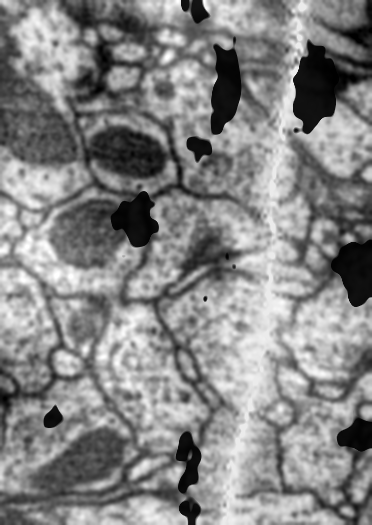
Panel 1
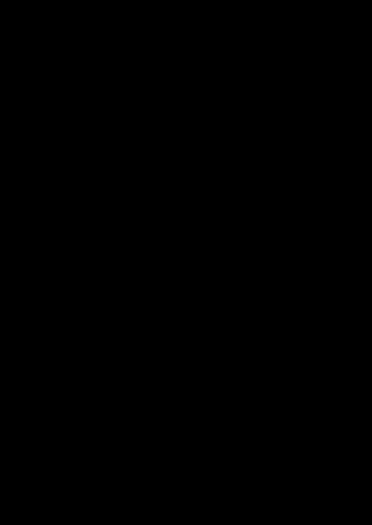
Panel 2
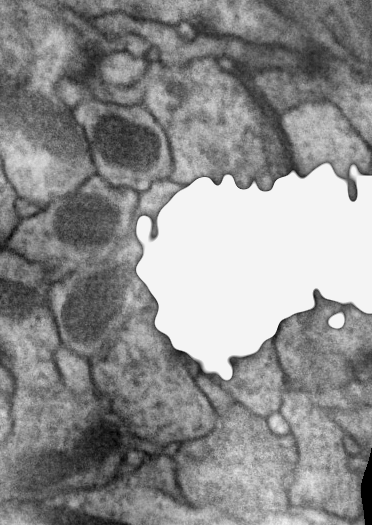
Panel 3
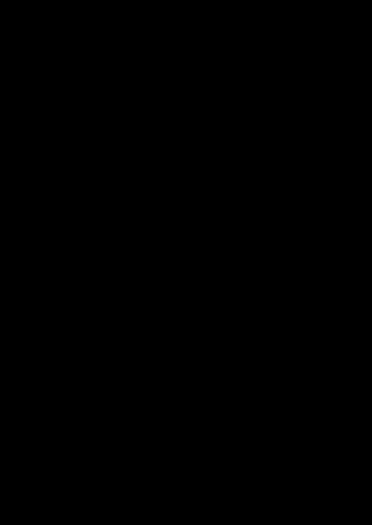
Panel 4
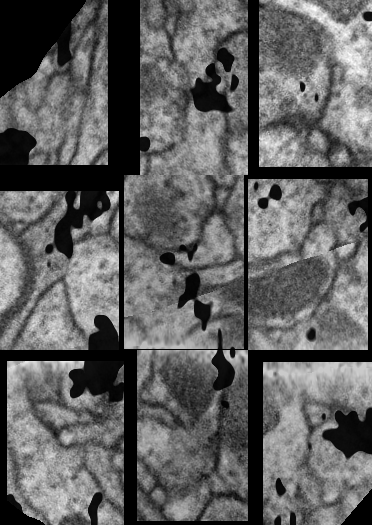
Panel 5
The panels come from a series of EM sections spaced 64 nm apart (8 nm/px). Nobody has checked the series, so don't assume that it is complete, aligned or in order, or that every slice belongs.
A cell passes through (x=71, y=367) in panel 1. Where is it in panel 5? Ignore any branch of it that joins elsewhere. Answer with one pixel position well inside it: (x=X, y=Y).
(x=320, y=240)

